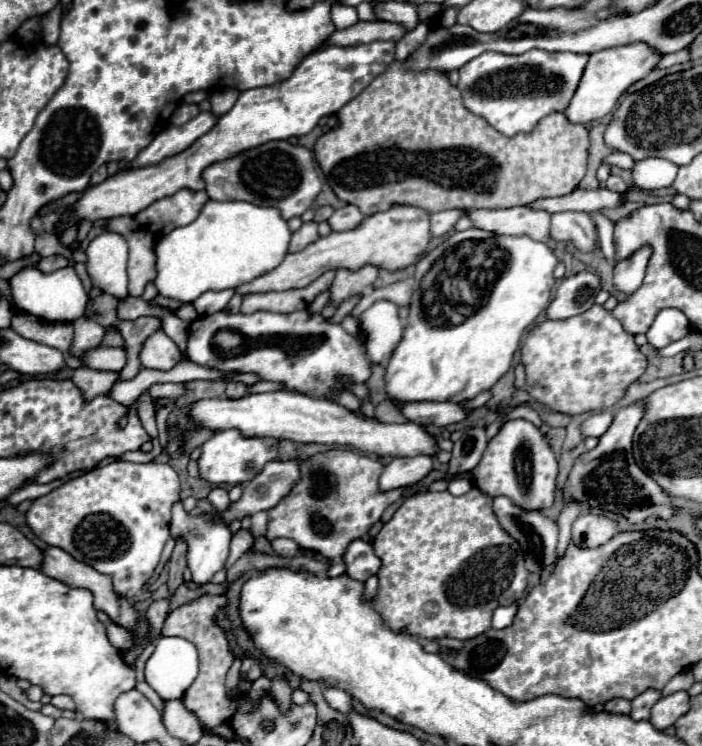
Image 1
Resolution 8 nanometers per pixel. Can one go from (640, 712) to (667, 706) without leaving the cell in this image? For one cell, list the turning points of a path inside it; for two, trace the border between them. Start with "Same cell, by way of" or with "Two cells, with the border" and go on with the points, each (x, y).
Two cells, with the border (650, 720), (652, 707), (663, 696)

